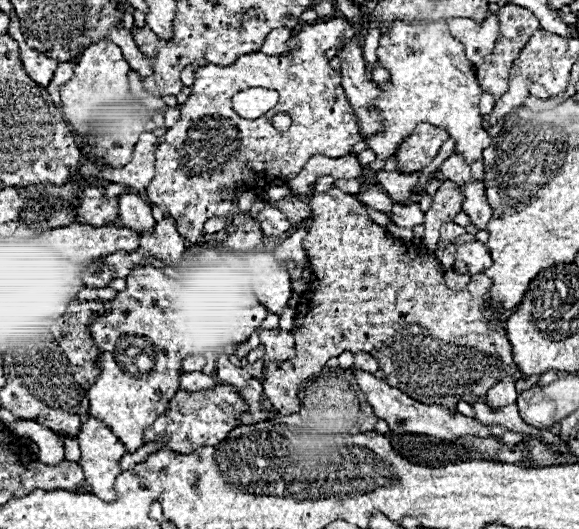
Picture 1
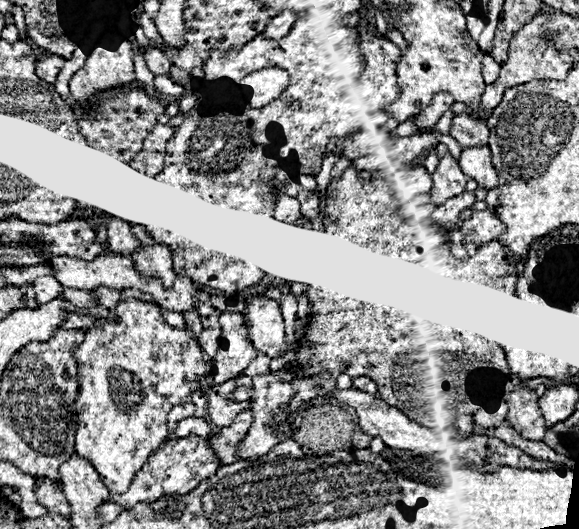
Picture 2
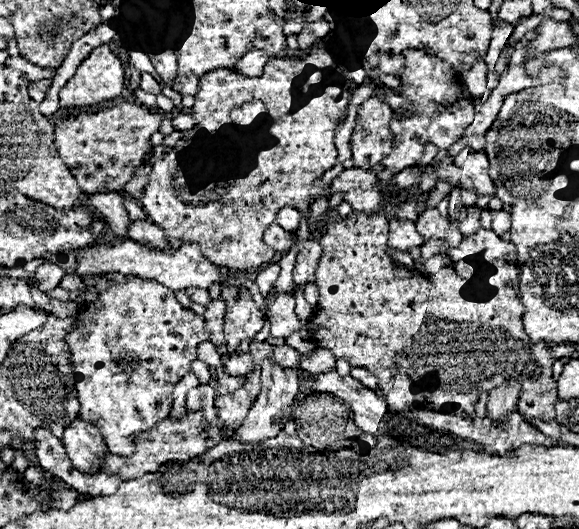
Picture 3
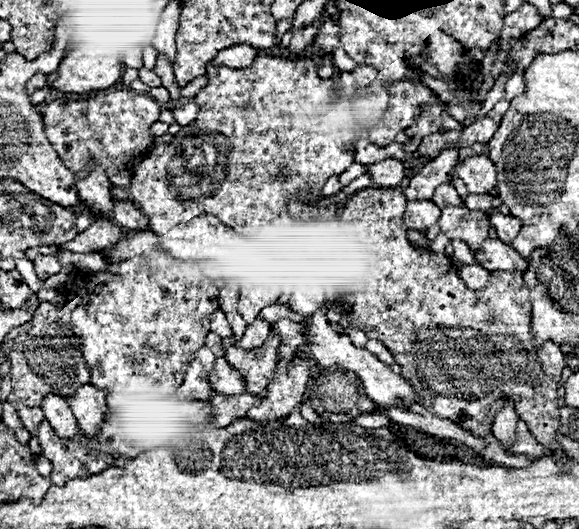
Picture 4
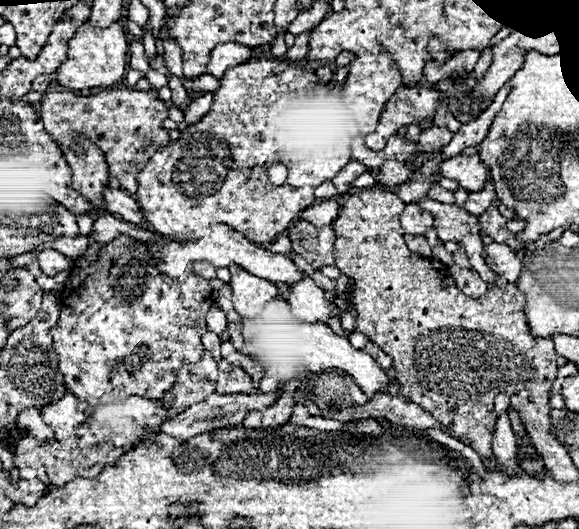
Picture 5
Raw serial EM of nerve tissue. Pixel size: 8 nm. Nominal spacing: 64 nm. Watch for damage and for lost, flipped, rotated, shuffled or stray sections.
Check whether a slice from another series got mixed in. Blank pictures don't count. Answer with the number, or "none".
none

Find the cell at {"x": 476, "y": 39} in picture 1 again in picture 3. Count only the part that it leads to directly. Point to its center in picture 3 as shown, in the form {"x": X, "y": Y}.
{"x": 476, "y": 79}

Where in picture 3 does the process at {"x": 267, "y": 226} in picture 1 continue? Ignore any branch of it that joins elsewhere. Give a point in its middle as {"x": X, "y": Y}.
{"x": 275, "y": 238}

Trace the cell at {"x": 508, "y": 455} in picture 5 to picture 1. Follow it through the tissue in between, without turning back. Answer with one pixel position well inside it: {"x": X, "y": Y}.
{"x": 501, "y": 394}

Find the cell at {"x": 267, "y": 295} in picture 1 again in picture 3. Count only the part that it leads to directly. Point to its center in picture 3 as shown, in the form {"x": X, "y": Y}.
{"x": 280, "y": 309}

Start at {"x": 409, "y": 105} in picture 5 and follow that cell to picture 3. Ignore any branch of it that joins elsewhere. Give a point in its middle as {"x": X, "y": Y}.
{"x": 371, "y": 141}

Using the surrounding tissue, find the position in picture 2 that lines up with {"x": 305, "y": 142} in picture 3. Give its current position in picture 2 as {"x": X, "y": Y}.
{"x": 324, "y": 104}

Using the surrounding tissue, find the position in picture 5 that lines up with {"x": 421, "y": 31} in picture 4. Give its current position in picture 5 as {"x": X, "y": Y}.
{"x": 439, "y": 13}

